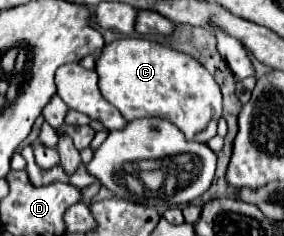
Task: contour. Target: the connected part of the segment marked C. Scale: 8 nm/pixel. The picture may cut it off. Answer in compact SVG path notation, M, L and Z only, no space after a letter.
M119 39L111 45L103 47L101 57L97 59L97 73L99 73L99 89L103 97L115 105L127 121L141 119L141 117L157 117L167 119L175 127L179 127L187 141L207 143L211 137L217 135L217 123L221 119L221 91L211 73L193 57L159 45L155 41L145 39Z

